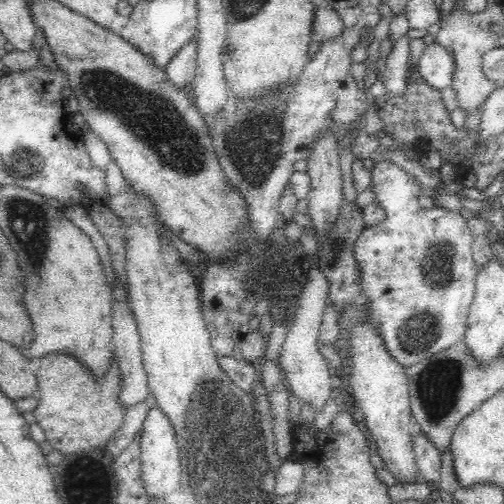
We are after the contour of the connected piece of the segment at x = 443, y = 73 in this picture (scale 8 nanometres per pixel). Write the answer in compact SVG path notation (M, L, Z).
M437 43L425 48L422 57L417 63L418 73L436 90L450 87L454 72L454 58L446 48Z

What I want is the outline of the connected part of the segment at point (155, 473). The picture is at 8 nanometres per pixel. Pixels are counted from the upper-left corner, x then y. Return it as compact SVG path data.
M154 406L145 417L141 428L141 482L149 499L164 498L178 488L181 480L181 461L174 429L170 419Z

